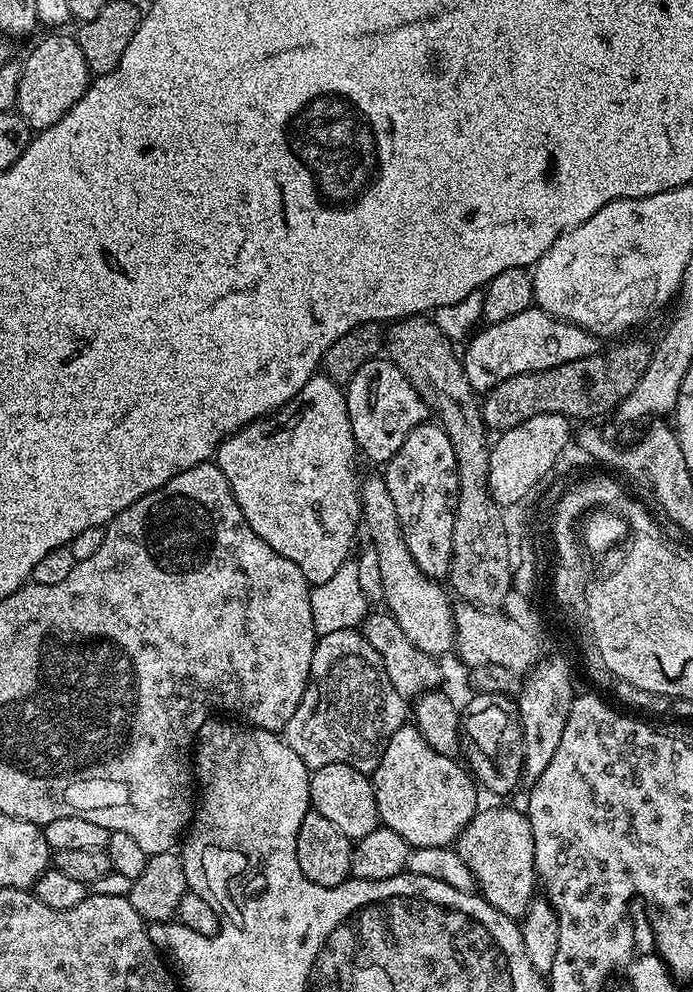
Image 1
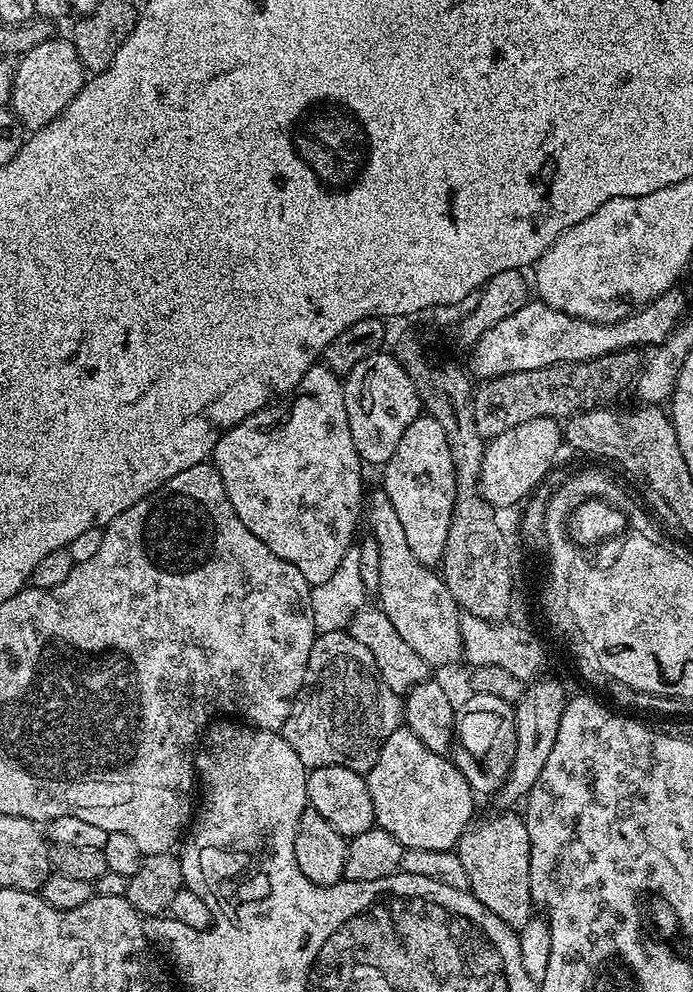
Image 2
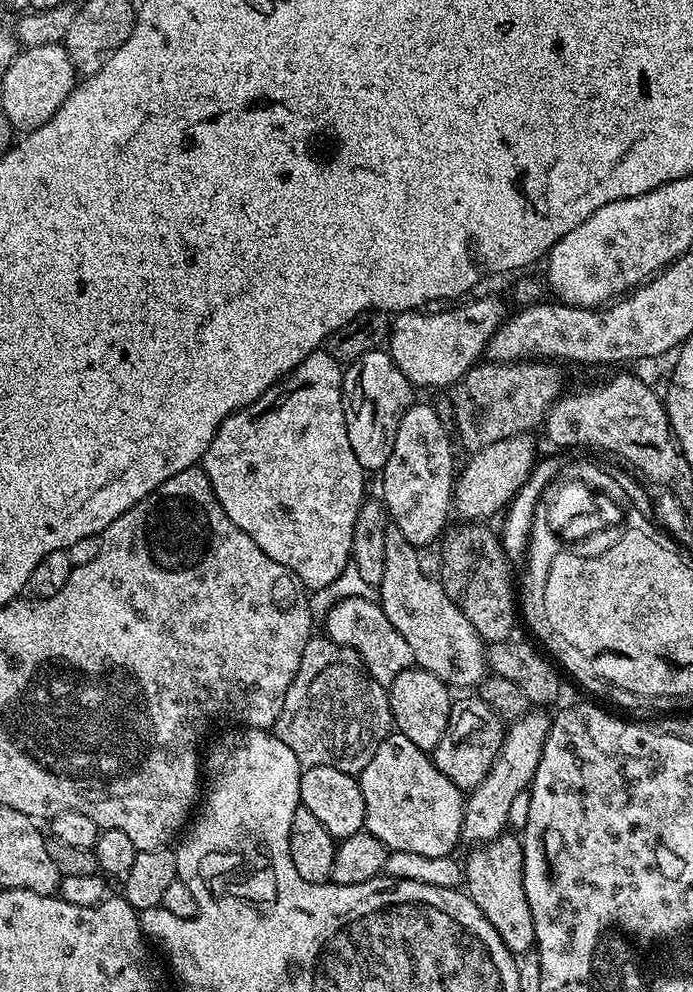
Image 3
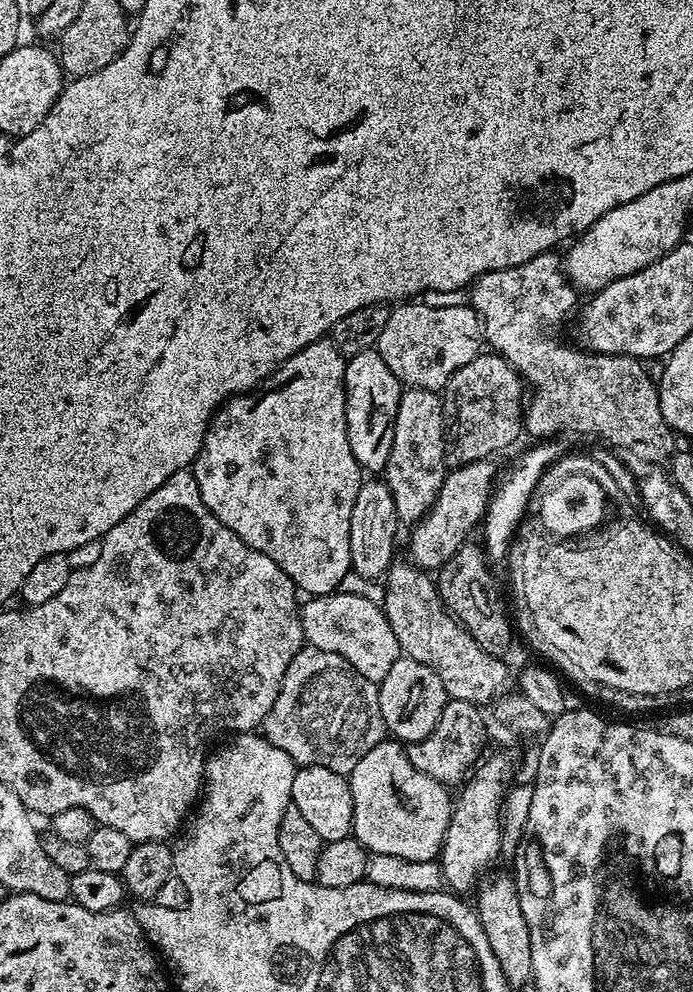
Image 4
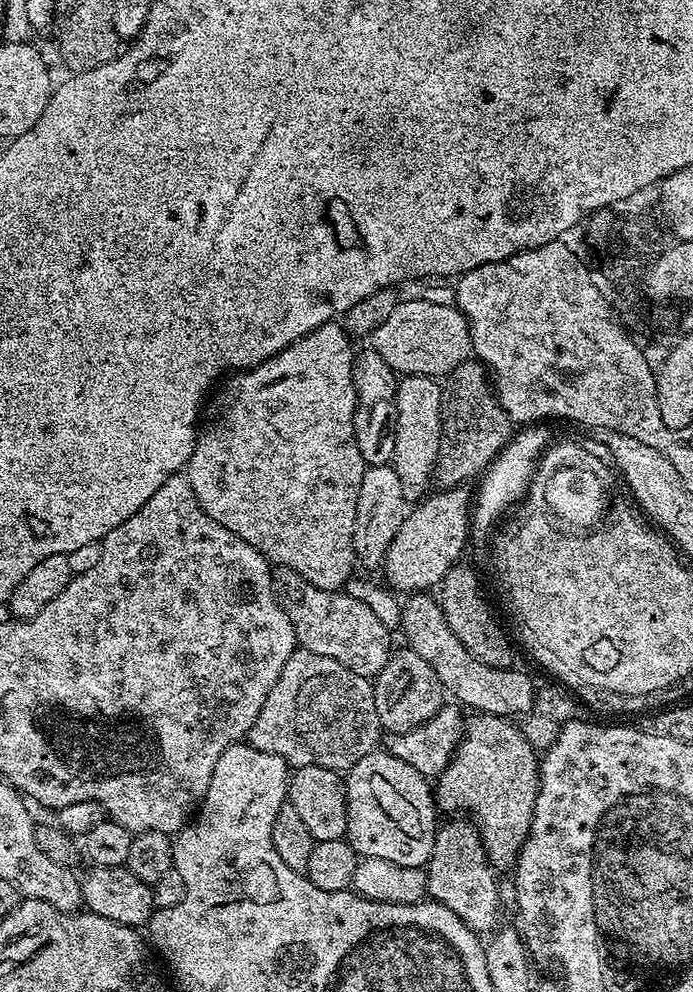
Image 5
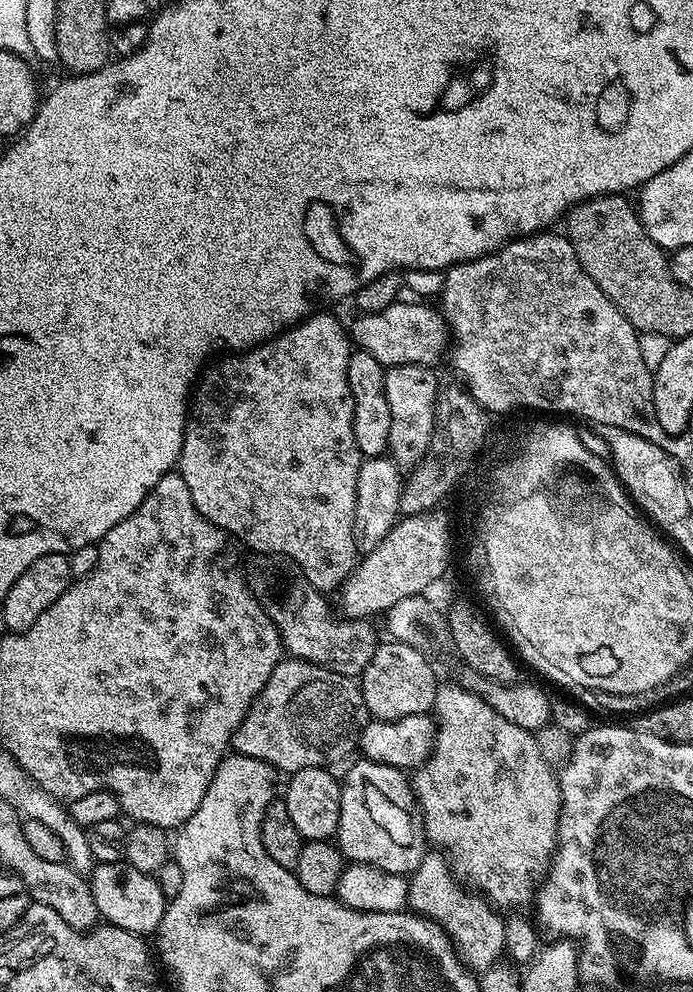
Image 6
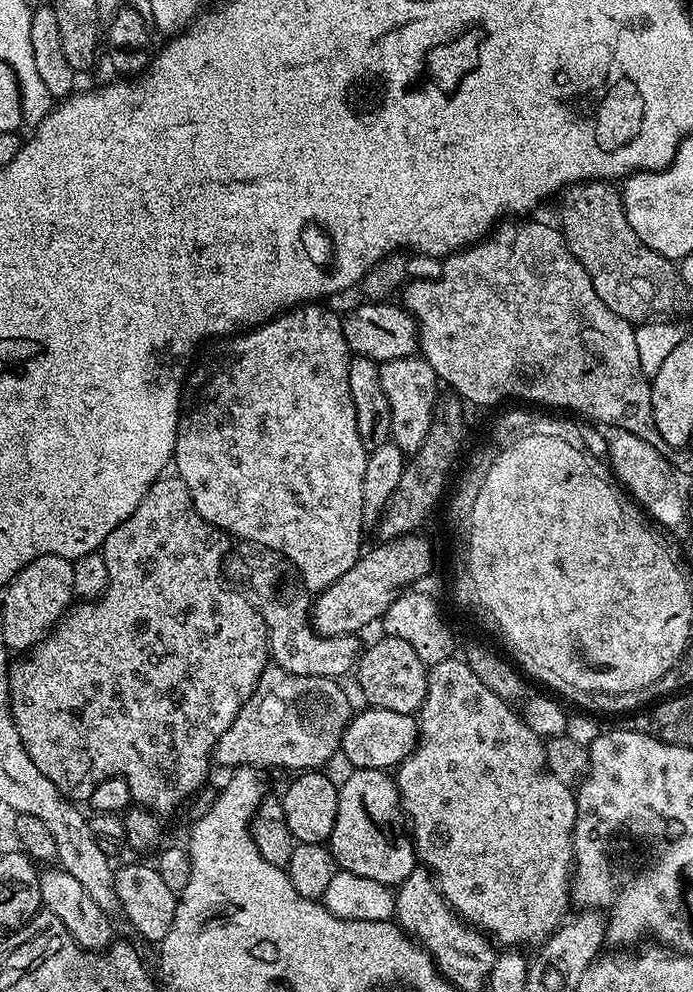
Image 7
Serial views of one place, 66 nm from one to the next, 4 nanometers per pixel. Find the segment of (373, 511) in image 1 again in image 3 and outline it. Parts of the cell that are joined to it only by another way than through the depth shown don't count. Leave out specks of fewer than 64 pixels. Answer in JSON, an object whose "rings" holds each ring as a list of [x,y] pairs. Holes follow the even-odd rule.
{"rings":[[[385,527],[386,563],[382,570],[382,582],[378,585],[380,609],[394,622],[394,630],[406,638],[412,651],[412,659],[419,667],[434,674],[444,684],[472,690],[479,685],[489,671],[485,641],[470,626],[466,614],[446,594],[435,575],[427,576],[420,565],[421,553],[413,544],[402,538],[402,530]]]}

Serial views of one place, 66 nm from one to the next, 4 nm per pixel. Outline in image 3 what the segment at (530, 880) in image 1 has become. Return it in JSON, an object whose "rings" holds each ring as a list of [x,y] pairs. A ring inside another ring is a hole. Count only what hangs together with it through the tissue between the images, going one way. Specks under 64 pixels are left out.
{"rings":[[[505,834],[471,849],[472,853],[462,864],[462,884],[468,897],[486,914],[490,926],[498,930],[498,938],[520,958],[533,951],[536,935],[530,914],[530,902],[526,902],[524,885],[524,845],[519,835]]]}

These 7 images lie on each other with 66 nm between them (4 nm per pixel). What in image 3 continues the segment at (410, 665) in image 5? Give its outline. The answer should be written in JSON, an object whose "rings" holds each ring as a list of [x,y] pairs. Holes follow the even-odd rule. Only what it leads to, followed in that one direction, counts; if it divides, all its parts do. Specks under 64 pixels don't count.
{"rings":[[[413,666],[402,670],[402,674],[398,674],[398,678],[394,678],[394,682],[388,688],[388,701],[395,731],[406,734],[406,738],[410,738],[414,746],[431,754],[438,742],[442,742],[442,734],[446,734],[454,703],[454,696],[451,694],[453,695],[449,685],[422,667]]]}

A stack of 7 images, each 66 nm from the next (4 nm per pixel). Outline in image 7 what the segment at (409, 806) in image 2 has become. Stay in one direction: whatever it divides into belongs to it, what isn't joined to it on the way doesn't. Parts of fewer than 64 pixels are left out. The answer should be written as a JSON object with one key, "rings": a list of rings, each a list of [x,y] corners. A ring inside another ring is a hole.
{"rings":[[[357,768],[349,773],[339,785],[338,814],[330,841],[332,857],[345,872],[399,886],[418,867],[418,861],[411,839],[400,836],[402,809],[396,781],[382,768]]]}

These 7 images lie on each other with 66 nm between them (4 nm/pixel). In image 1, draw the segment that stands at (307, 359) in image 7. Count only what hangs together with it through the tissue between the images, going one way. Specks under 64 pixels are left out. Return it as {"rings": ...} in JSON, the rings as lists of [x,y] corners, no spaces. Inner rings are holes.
{"rings":[[[317,374],[311,376],[306,382],[306,386],[302,386],[302,390],[298,390],[298,394],[294,394],[292,401],[285,404],[271,418],[257,420],[255,424],[248,424],[235,435],[228,436],[227,439],[223,440],[219,448],[216,449],[214,462],[222,470],[222,474],[226,474],[226,482],[230,482],[234,498],[238,502],[246,522],[250,522],[254,534],[258,534],[258,538],[262,538],[262,542],[266,542],[266,546],[270,546],[278,554],[282,554],[282,558],[290,558],[290,562],[294,562],[294,566],[298,566],[298,570],[302,570],[309,585],[313,585],[327,582],[336,573],[338,566],[342,566],[344,561],[349,559],[351,552],[348,551],[352,548],[352,539],[356,536],[356,528],[358,532],[358,521],[360,520],[358,480],[357,477],[352,477],[352,455],[357,455],[357,452],[356,439],[352,437],[348,397],[345,389],[334,383],[325,374]]]}

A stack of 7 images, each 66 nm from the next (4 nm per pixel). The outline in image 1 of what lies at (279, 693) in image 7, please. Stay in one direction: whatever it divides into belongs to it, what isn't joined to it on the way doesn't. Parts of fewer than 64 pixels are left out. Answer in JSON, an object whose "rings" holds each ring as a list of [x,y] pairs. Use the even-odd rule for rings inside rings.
{"rings":[[[355,628],[334,630],[334,634],[326,634],[317,639],[316,649],[312,655],[312,676],[328,677],[325,678],[324,685],[320,688],[316,709],[304,721],[301,719],[287,729],[286,739],[294,750],[294,754],[302,758],[302,762],[309,770],[331,764],[349,764],[354,770],[365,774],[375,772],[386,750],[386,742],[390,742],[394,730],[401,728],[410,716],[409,701],[404,700],[402,694],[398,694],[398,690],[394,690],[378,650],[370,646],[363,631]]]}

